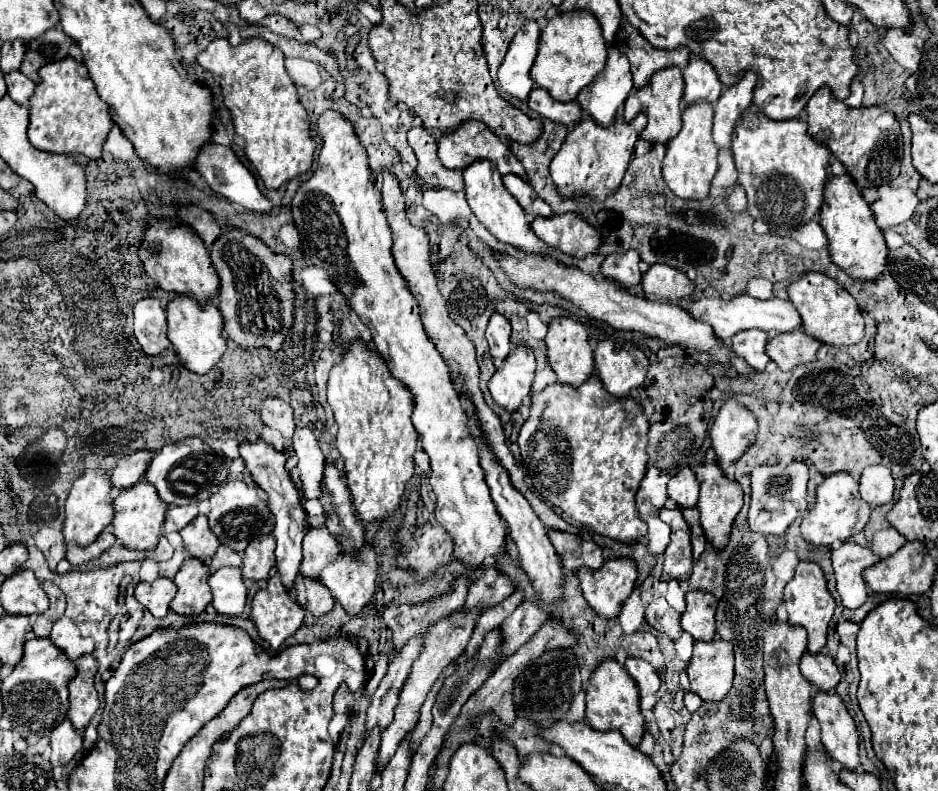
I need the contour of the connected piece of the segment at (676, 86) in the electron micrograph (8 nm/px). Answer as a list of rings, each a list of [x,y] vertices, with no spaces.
[[[662,69],[662,73],[654,73],[654,77],[646,89],[638,89],[628,97],[628,101],[624,103],[622,117],[624,117],[624,121],[632,121],[636,115],[644,113],[648,117],[648,125],[642,131],[640,139],[648,141],[652,145],[656,145],[656,143],[666,145],[682,129],[682,111],[680,111],[682,93],[684,93],[682,71],[680,69]]]

